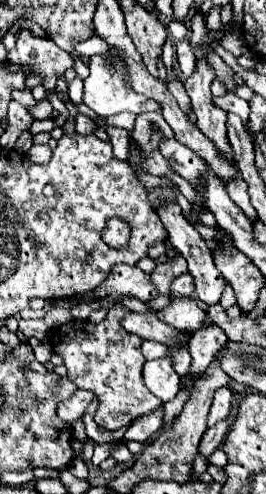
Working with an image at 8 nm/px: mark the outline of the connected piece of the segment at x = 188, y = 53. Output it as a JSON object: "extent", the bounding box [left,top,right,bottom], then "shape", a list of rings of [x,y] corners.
{"extent":[177,40,195,78],"shape":[[[181,40],[177,44],[177,62],[179,62],[179,70],[185,78],[189,78],[191,72],[195,72],[195,54],[193,54],[189,40]]]}

